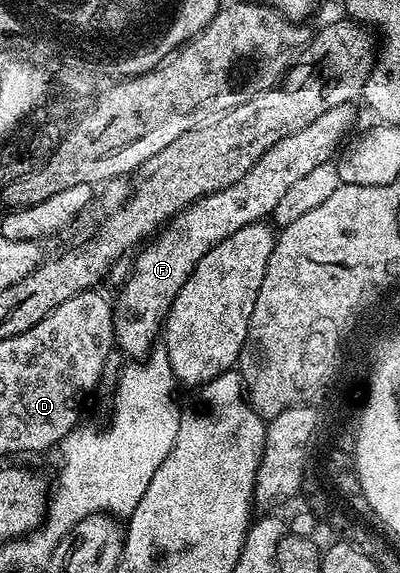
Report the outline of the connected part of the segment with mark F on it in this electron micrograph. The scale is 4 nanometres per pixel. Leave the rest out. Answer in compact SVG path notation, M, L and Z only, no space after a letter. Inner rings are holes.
M351 104L333 106L333 110L321 114L317 122L309 122L305 130L297 130L297 134L281 138L281 142L265 150L241 182L233 182L233 186L225 190L194 200L188 208L167 221L151 242L155 244L148 243L138 253L140 256L136 258L119 297L114 297L113 326L118 351L131 356L127 358L135 362L151 355L156 347L155 335L158 332L160 335L167 311L171 309L181 286L185 286L189 274L193 274L195 264L209 254L214 244L225 242L229 234L237 234L241 226L249 226L258 220L266 221L293 182L298 182L315 167L328 163L340 151L341 145L348 139L347 131L355 124L353 109Z

